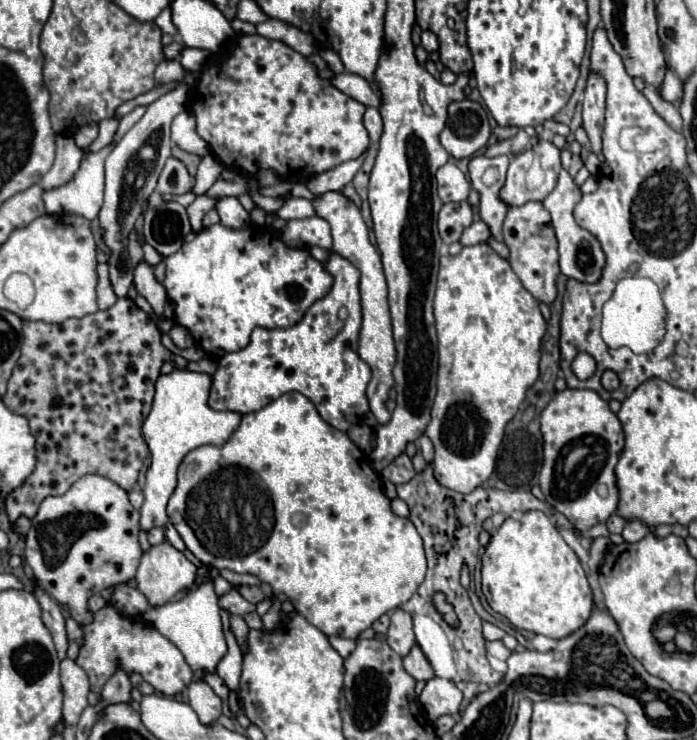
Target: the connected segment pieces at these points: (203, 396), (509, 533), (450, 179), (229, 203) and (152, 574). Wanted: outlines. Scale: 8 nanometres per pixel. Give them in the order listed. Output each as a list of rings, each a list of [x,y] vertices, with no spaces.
[[[175,369],[171,375],[161,375],[157,379],[157,393],[153,399],[153,409],[143,423],[143,437],[151,451],[151,467],[147,469],[147,483],[143,489],[145,503],[141,507],[139,527],[149,531],[151,527],[165,527],[167,523],[167,501],[177,483],[177,467],[181,459],[195,447],[207,443],[225,443],[239,425],[241,415],[233,411],[215,411],[207,405],[207,395],[211,387],[211,377],[205,373],[191,373],[185,369]]]
[[[541,511],[507,517],[481,557],[487,603],[517,629],[563,639],[581,629],[593,613],[593,595],[585,569],[557,527]]]
[[[449,161],[437,171],[437,189],[439,189],[439,199],[443,203],[457,203],[457,201],[467,201],[471,185],[467,177],[459,171],[459,167]]]
[[[223,197],[215,209],[221,215],[221,223],[225,227],[239,229],[239,227],[247,227],[247,223],[251,223],[251,217],[247,215],[247,211],[243,209],[243,205],[239,203],[237,197]]]
[[[167,541],[161,543],[159,547],[151,547],[143,555],[143,559],[139,563],[139,569],[137,569],[137,575],[135,575],[137,589],[147,597],[149,607],[161,607],[161,605],[173,601],[173,597],[179,591],[193,589],[195,579],[197,579],[197,567],[181,551],[177,551],[173,545],[169,545]]]

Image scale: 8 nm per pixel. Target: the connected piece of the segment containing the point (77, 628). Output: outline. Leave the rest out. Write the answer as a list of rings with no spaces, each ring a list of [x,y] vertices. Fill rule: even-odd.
[[[67,617],[67,635],[69,635],[69,639],[71,639],[71,641],[75,641],[75,643],[81,643],[81,645],[85,643],[81,625],[79,625],[79,623],[75,623],[75,619],[71,619],[71,617]]]

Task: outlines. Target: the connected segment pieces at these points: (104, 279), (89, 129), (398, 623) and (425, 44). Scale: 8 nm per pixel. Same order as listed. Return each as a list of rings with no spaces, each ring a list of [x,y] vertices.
[[[101,263],[97,267],[97,273],[99,273],[99,285],[97,285],[99,309],[109,309],[117,301],[115,293],[111,291],[111,283],[109,283],[109,265],[107,263]]]
[[[91,123],[87,127],[81,127],[77,133],[75,133],[75,143],[81,147],[81,149],[89,149],[89,145],[97,139],[97,125]]]
[[[395,609],[391,615],[391,625],[387,631],[387,645],[399,653],[399,657],[405,657],[411,647],[415,645],[415,633],[413,633],[413,623],[411,615],[403,609]]]
[[[429,30],[422,32],[421,45],[429,53],[437,51],[439,48],[439,42],[436,35]]]

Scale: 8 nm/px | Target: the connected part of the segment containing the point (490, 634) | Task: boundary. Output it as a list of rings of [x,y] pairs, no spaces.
[[[483,623],[483,637],[485,637],[487,641],[499,641],[499,639],[503,639],[503,635],[505,635],[505,631],[499,629],[497,625]]]

